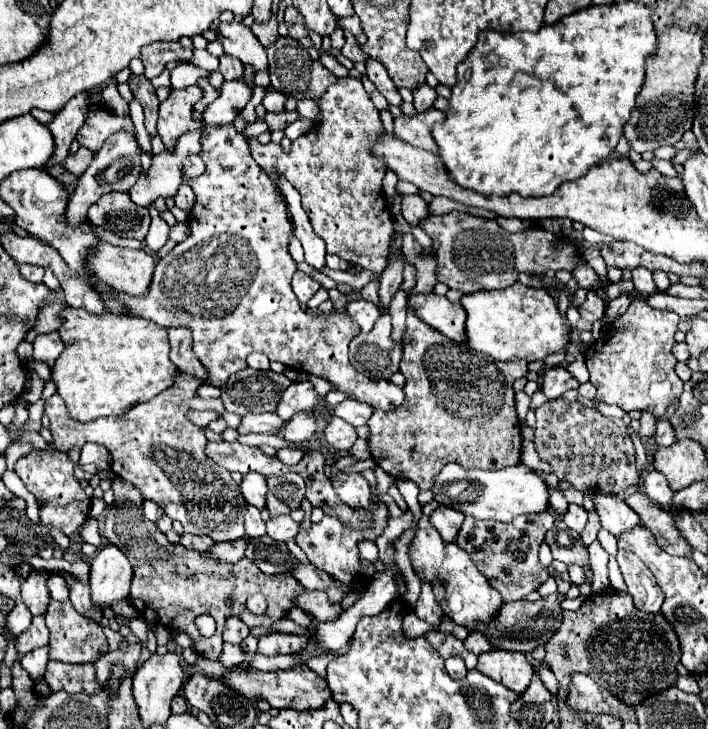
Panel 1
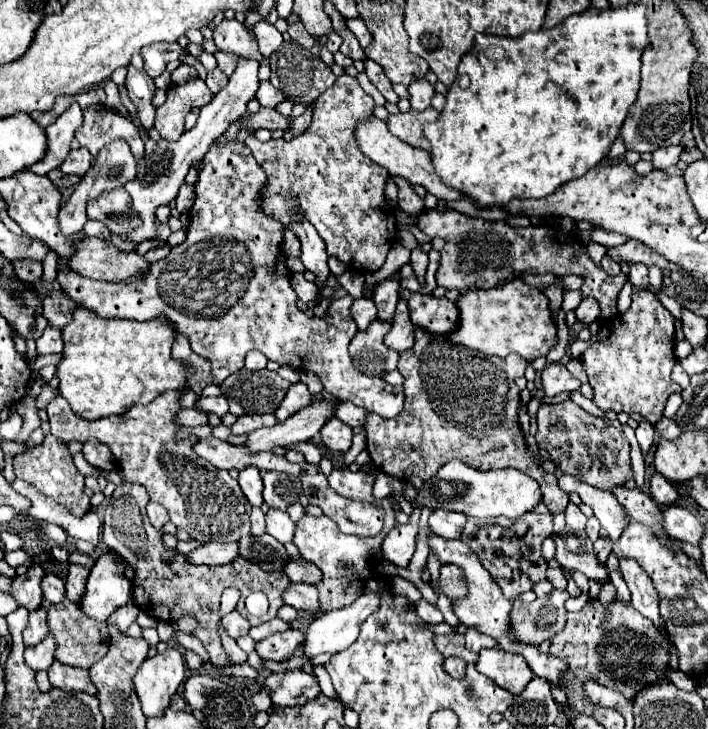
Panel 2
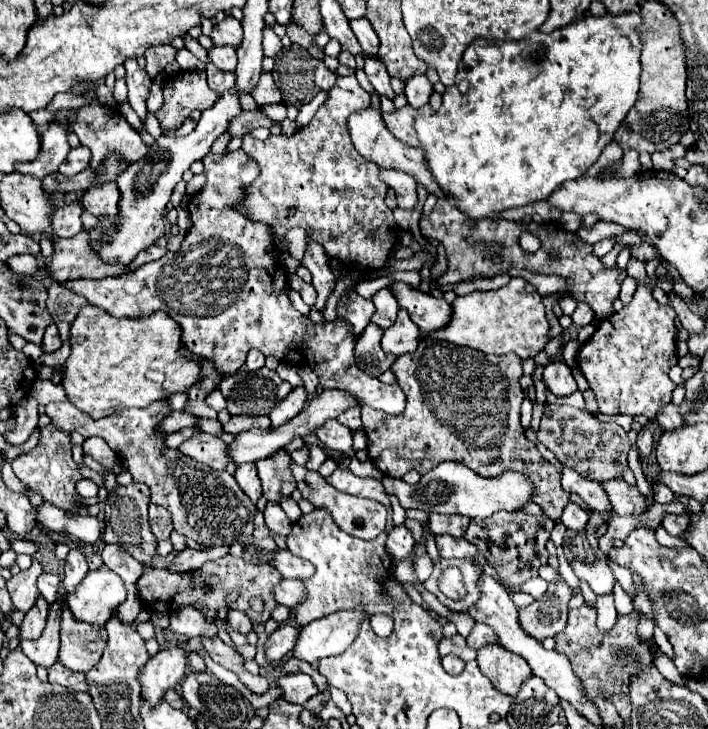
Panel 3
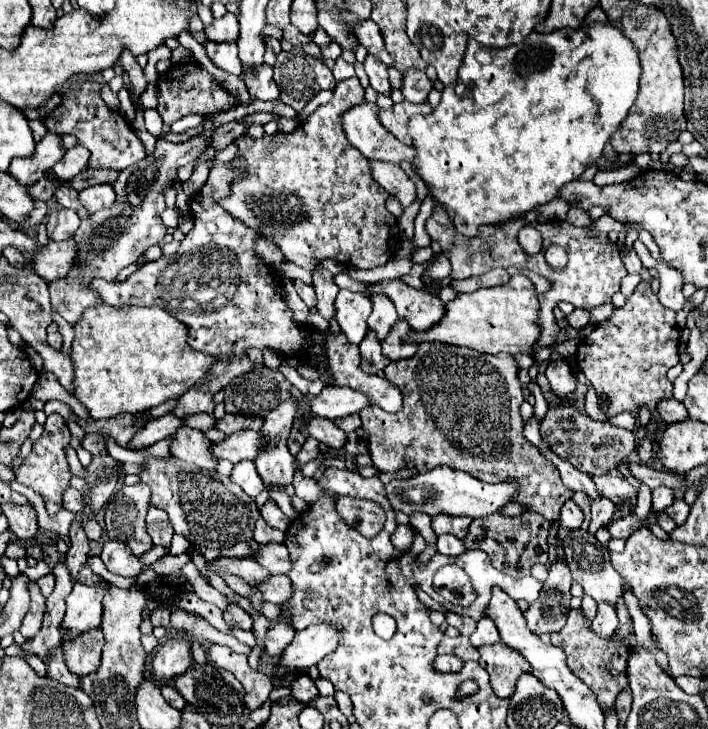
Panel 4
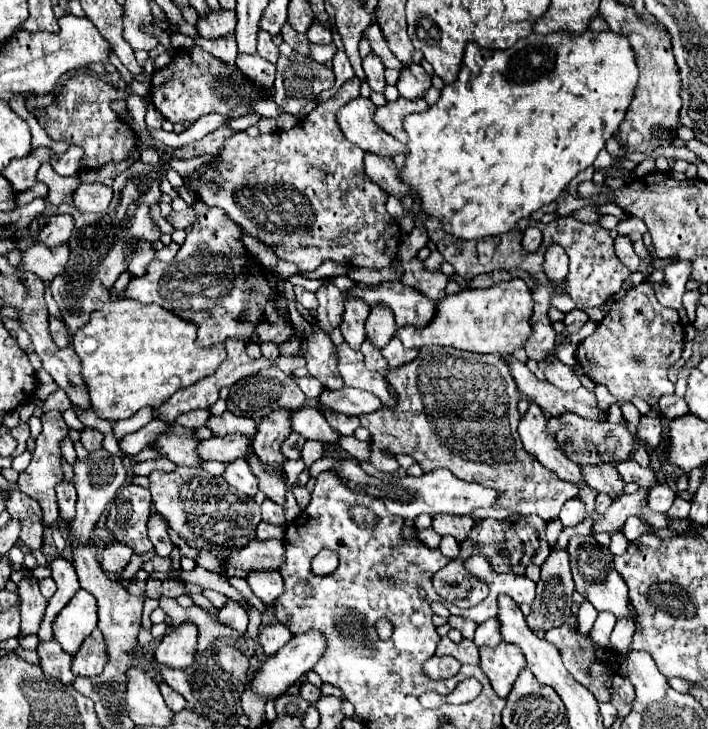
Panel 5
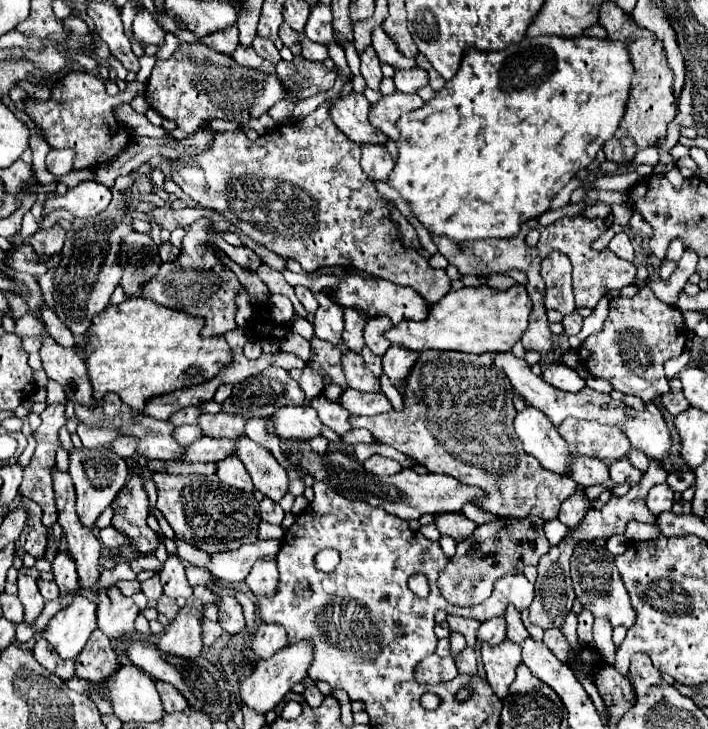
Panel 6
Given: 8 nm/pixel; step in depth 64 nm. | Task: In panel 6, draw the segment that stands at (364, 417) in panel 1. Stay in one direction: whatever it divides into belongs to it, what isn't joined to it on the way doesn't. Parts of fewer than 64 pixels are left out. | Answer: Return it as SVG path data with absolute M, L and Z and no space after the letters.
M318 396L310 402L312 408L316 408L320 420L324 422L324 426L332 428L336 434L348 434L354 426L350 422L350 414L336 402L330 402L326 396Z

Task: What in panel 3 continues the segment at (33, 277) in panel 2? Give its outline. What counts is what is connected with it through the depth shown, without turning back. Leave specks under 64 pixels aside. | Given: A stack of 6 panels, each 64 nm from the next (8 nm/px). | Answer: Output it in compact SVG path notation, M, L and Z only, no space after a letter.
M26 254L10 258L10 260L8 260L8 266L10 266L12 272L22 274L22 276L34 276L34 274L38 274L38 270L40 270L38 260L32 258L32 256L26 256Z

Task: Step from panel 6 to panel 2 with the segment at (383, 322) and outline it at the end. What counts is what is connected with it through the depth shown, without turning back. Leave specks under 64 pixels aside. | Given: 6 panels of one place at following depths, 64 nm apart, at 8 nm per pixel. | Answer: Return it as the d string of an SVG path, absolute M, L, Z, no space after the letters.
M382 280L374 290L374 304L378 308L378 320L392 322L396 300L398 300L400 282L398 280Z

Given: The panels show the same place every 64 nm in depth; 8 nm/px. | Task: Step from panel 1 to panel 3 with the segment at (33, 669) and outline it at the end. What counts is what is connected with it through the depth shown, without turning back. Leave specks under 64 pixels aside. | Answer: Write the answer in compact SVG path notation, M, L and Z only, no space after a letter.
M62 584L58 588L58 594L60 594L60 600L48 606L48 622L46 622L46 628L44 628L42 636L38 640L22 640L20 642L24 654L36 666L44 666L44 668L50 668L56 662L56 658L58 658L58 646L60 646L60 636L58 636L58 630L60 630L60 604L62 604L62 600L66 596L66 590L64 590Z

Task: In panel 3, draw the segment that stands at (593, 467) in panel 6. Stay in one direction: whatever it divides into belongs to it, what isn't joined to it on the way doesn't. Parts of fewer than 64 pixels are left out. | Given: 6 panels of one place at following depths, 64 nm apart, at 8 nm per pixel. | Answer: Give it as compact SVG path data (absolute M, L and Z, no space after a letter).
M622 478L604 482L604 488L606 488L608 498L614 506L614 512L618 516L626 516L626 514L638 516L638 514L648 512L648 508L650 508L646 504L646 498L640 494L640 490L636 486L628 486Z

